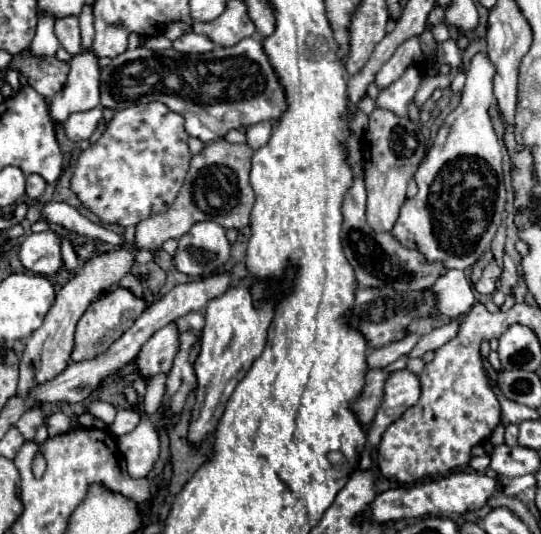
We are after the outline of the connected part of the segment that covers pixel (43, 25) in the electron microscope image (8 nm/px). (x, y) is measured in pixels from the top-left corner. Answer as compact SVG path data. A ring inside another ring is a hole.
M39 19L37 33L35 33L29 49L31 49L31 55L35 55L35 57L53 57L55 55L55 51L59 49L59 41L53 33L51 19Z

